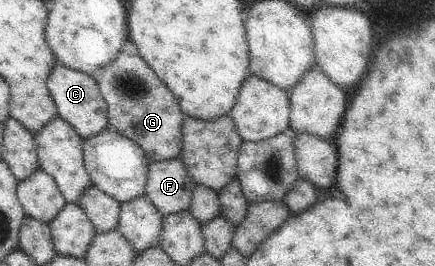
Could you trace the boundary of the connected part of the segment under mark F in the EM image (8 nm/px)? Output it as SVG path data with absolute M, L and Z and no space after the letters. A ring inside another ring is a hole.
M180 156L149 164L144 195L150 198L163 218L189 210L195 188L196 182Z

